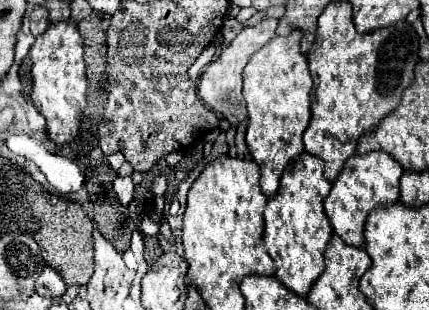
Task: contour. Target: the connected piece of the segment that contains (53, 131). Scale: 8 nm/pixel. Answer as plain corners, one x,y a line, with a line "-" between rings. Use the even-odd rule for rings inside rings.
59,22
47,28
45,34
41,34
33,48
29,50
29,58
33,62
31,66
31,76
33,76
33,92
31,92
31,100
35,104
35,108
45,116
47,120
47,136
51,142
65,146
69,144
77,132
79,132
79,112
87,106
85,94
87,94
87,76
85,76
85,62
83,62
83,38
77,30
75,24
71,22

